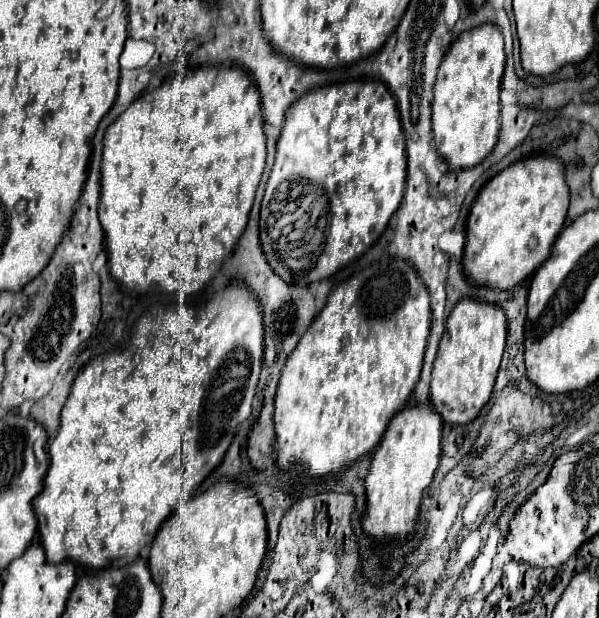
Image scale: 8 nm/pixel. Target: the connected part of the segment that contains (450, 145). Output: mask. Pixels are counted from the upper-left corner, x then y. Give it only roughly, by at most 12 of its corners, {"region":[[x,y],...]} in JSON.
{"region":[[495,24],[467,30],[433,86],[433,140],[451,170],[499,134]]}

